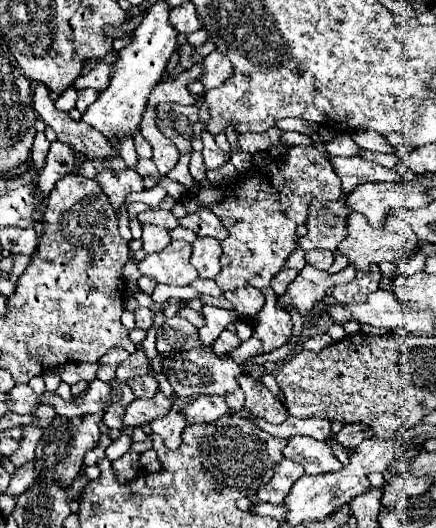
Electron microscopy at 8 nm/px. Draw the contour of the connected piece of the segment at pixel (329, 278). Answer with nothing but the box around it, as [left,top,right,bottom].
[278,265,356,317]

